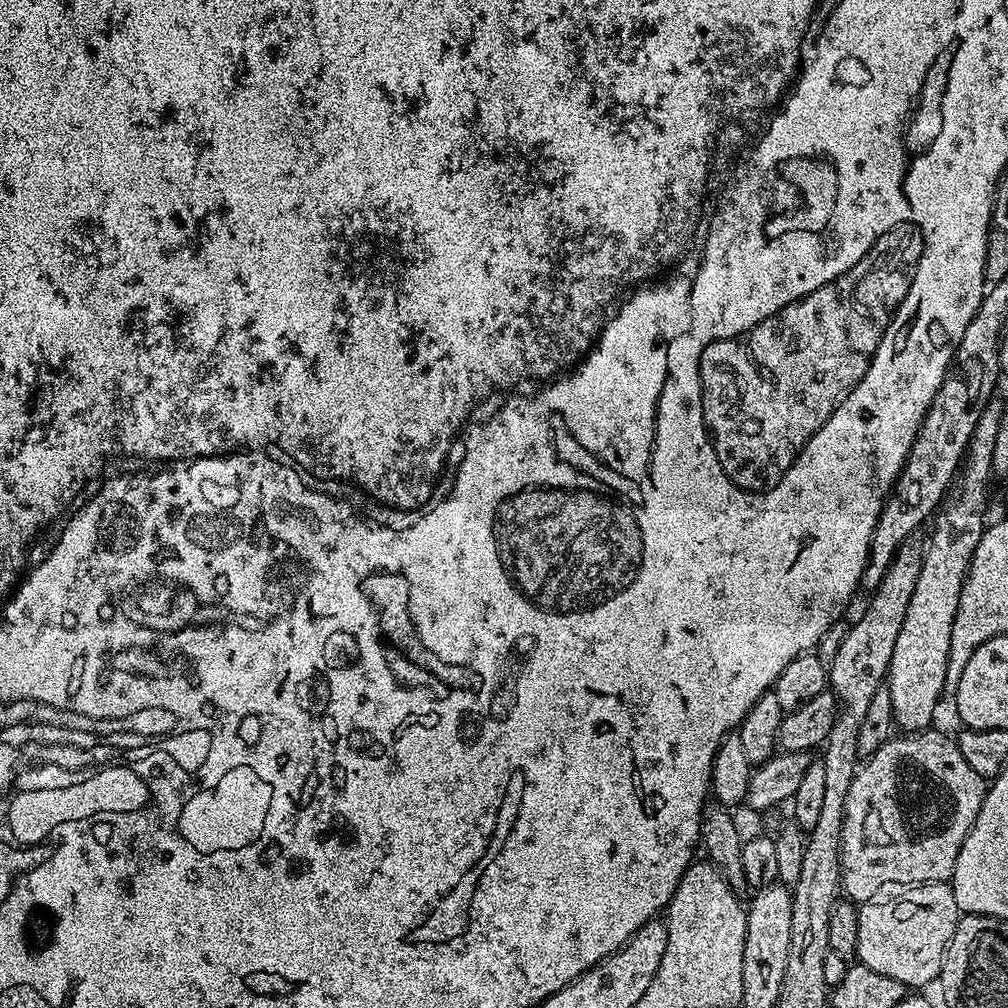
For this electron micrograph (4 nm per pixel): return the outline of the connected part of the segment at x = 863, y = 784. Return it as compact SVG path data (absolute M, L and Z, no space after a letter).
M925 730L915 734L900 734L890 739L879 748L874 755L867 757L857 767L854 778L850 782L850 790L846 794L846 810L842 826L842 846L840 847L840 887L843 895L853 902L872 902L887 884L899 886L915 886L917 884L938 884L951 881L954 866L958 862L958 854L962 850L962 842L970 834L974 822L978 818L978 810L984 801L986 782L962 758L962 750L958 750L955 739L940 732Z

